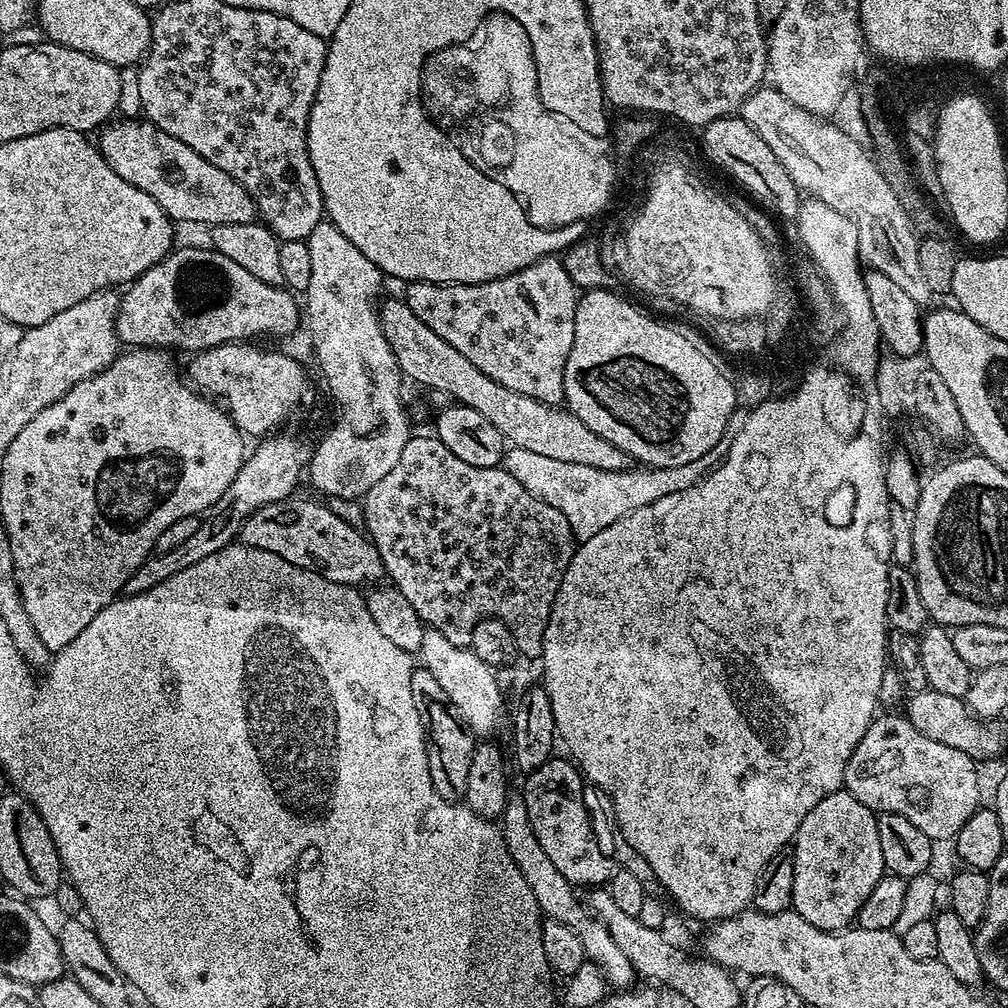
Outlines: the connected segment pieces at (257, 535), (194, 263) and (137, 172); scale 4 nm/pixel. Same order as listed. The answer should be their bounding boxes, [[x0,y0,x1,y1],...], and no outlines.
[[239,494,386,589],[116,246,301,354],[98,118,258,226]]

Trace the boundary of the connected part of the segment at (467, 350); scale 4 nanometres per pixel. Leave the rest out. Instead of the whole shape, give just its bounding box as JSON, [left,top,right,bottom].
[406,256,578,406]

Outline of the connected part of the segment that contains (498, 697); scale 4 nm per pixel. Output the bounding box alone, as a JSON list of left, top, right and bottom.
[418,627,504,738]

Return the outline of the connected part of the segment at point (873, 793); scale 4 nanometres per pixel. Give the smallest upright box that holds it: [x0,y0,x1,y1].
[844,715,982,842]

